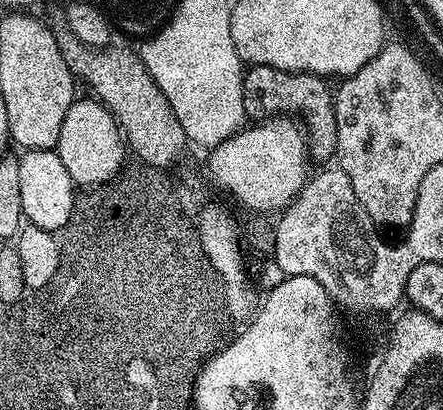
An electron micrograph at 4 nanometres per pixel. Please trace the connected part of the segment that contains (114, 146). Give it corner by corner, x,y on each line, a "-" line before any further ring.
75,99
68,114
64,114
56,149
60,162
64,162
68,174
78,186
86,186
91,180
105,179
110,172
115,171
116,166
123,164
128,156
122,129
118,127
113,114
97,99
89,99

